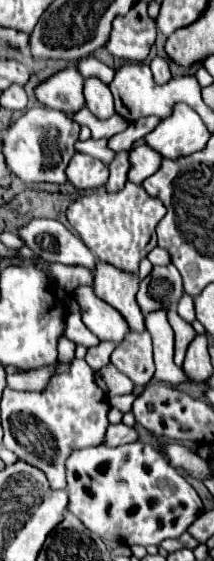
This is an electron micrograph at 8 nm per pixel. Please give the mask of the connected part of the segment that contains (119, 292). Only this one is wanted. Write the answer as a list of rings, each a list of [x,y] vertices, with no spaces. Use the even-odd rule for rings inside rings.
[[[96,262],[94,268],[94,292],[104,302],[112,304],[122,312],[130,330],[144,330],[144,316],[136,304],[138,292],[138,274],[126,274],[124,270],[114,270],[114,266],[106,266],[106,262]]]

